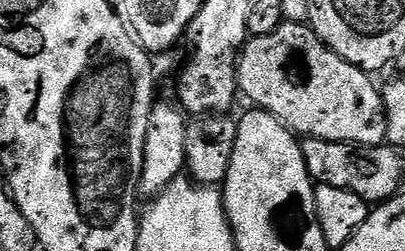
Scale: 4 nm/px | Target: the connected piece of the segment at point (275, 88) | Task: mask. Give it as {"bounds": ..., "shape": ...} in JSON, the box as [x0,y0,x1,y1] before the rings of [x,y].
{"bounds":[237,22,387,148],"shape":[[[288,22],[281,24],[271,34],[263,34],[262,36],[254,36],[242,48],[240,56],[237,58],[237,87],[242,97],[247,99],[257,99],[256,107],[262,112],[272,112],[275,118],[279,118],[279,122],[283,122],[290,130],[301,138],[319,138],[320,140],[330,140],[331,142],[339,142],[340,144],[348,144],[350,146],[360,146],[362,148],[375,148],[386,143],[385,135],[387,134],[387,118],[385,117],[385,103],[381,100],[382,89],[373,85],[374,77],[363,71],[361,68],[351,66],[351,62],[347,62],[343,58],[339,58],[339,54],[335,54],[328,48],[323,41],[313,33],[308,23],[290,24]]]}

